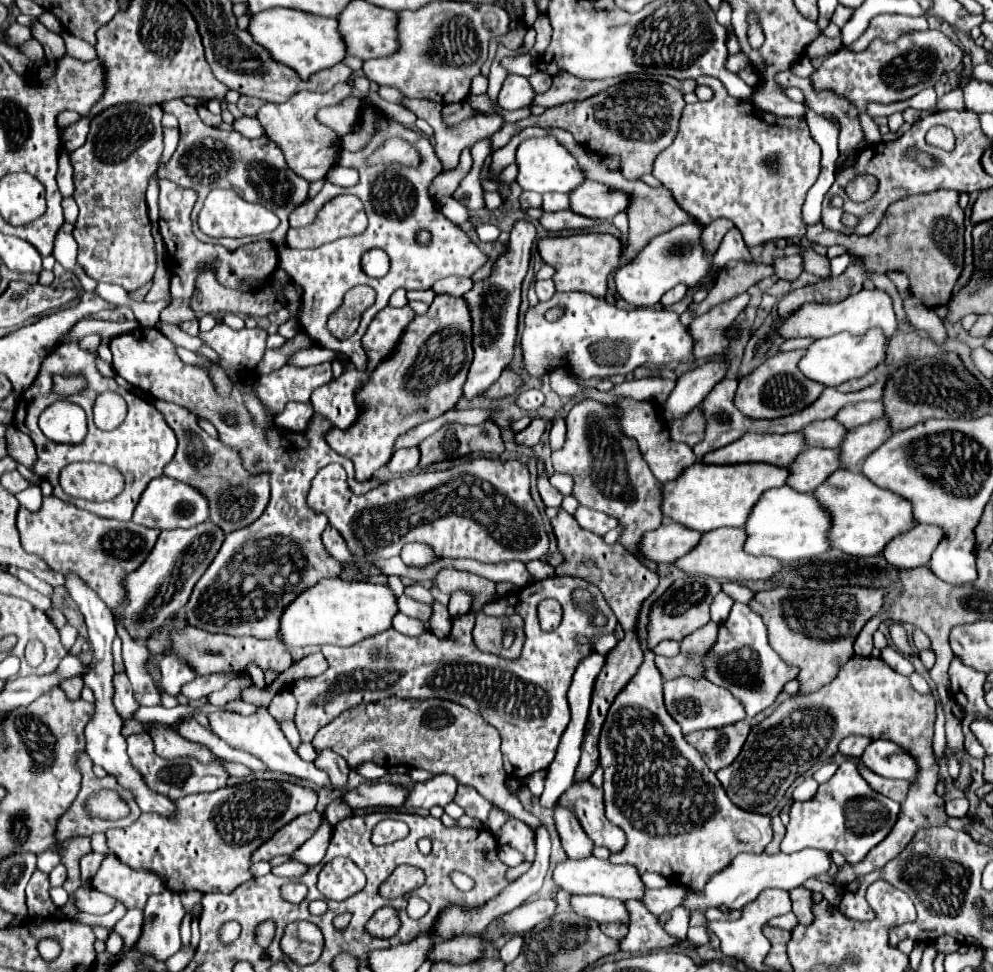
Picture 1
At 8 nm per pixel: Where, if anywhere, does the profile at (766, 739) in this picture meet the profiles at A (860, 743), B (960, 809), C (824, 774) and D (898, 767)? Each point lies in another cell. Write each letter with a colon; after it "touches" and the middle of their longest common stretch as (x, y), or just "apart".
A: touches (850, 735)
B: touches (955, 816)
C: touches (819, 764)
D: touches (904, 750)

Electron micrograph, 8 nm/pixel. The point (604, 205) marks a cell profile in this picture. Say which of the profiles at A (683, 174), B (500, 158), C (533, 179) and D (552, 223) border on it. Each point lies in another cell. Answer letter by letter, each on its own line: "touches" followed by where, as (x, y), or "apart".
A: apart
B: touches (612, 188)
C: touches (576, 187)
D: touches (582, 215)

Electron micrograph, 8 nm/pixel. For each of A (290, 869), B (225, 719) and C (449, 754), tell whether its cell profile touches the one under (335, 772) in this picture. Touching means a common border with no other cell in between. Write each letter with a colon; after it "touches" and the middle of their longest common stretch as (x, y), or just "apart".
A: apart
B: touches (323, 771)
C: touches (335, 753)

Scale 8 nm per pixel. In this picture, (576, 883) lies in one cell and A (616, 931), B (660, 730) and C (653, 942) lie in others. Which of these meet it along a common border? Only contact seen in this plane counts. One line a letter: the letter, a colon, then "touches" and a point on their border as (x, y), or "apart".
A: apart
B: touches (625, 863)
C: touches (633, 899)

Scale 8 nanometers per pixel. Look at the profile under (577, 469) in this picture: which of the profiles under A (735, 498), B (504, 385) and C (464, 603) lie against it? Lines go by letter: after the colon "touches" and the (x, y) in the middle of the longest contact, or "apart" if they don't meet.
A: touches (660, 502)
B: apart
C: apart

